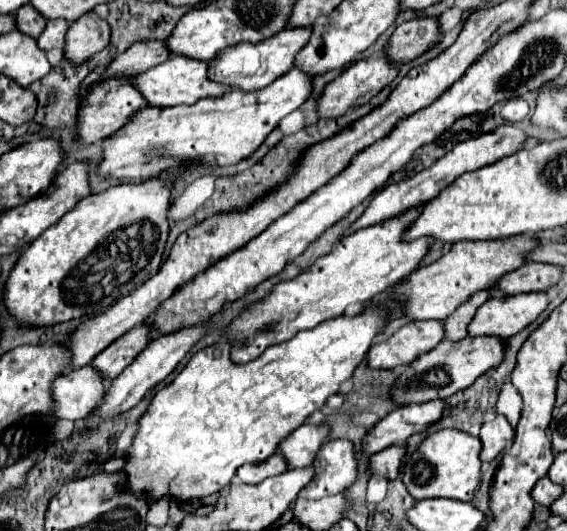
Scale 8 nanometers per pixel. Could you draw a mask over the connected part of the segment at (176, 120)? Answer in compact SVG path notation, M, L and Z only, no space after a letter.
M293 66L287 74L281 74L275 82L249 94L231 90L219 98L203 98L193 106L171 106L139 110L129 124L125 124L115 136L105 140L103 162L99 172L113 178L129 178L133 182L147 180L171 166L183 162L203 162L229 166L253 154L259 144L277 128L279 120L297 110L313 92L313 78L301 74Z

